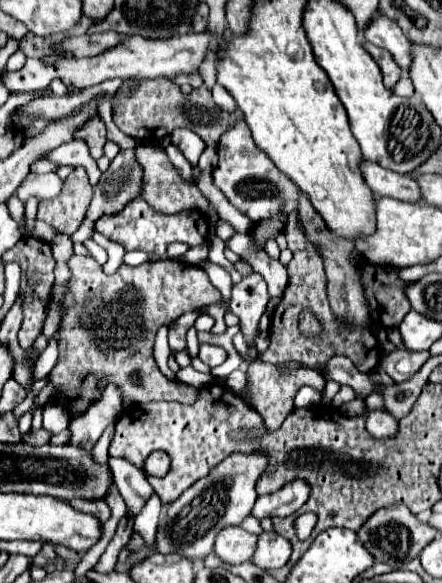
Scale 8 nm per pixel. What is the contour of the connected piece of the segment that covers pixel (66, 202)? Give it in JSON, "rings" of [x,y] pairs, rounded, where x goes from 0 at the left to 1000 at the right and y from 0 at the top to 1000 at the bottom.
{"rings":[[[172,285],[167,295],[145,309],[136,333],[86,350],[86,374],[131,388],[131,398],[172,398],[195,370],[204,343],[208,319],[199,312],[195,292]]]}

